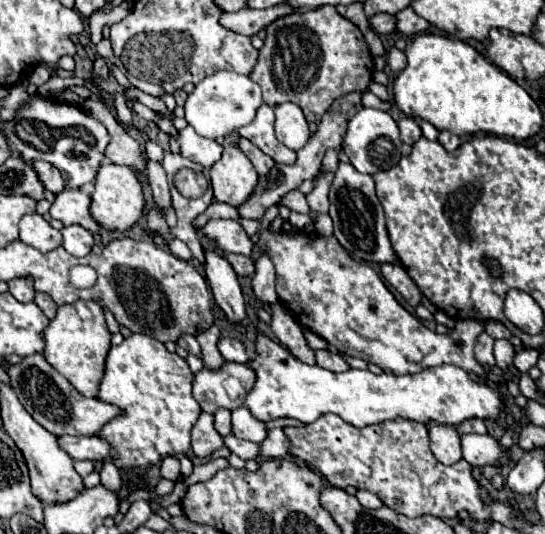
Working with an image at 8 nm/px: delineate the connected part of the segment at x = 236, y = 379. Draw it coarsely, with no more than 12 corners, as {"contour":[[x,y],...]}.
{"contour":[[226,362],[218,372],[202,368],[194,398],[214,414],[234,410],[250,392],[254,370]]}

